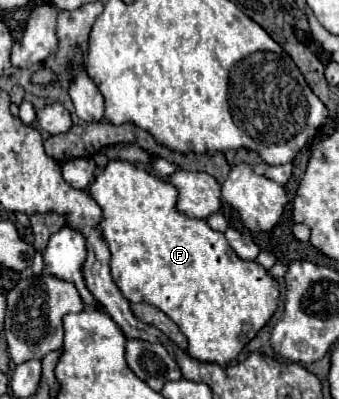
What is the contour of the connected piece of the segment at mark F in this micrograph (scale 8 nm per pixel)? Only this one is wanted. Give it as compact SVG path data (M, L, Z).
M111 161L89 187L91 197L103 209L101 233L111 251L111 275L123 297L131 303L149 303L173 319L187 337L189 357L205 363L225 367L241 349L257 335L257 331L271 319L279 301L279 283L267 269L255 261L241 261L225 241L225 235L213 231L205 219L185 217L177 211L177 189L165 179L155 177L147 169L127 163Z

